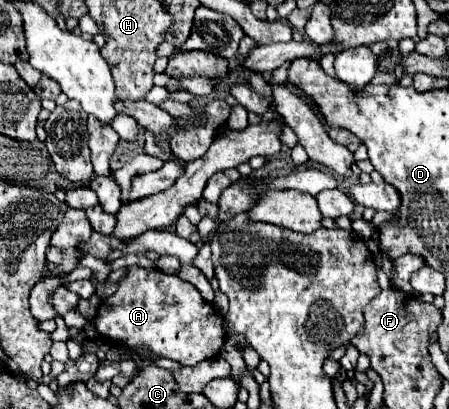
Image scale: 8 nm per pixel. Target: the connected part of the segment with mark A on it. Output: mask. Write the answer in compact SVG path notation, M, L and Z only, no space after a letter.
M138 265L128 267L126 275L118 281L116 293L102 301L94 319L94 329L100 337L110 339L112 345L124 345L130 351L150 351L152 355L162 355L182 365L198 365L204 359L216 357L222 349L222 343L226 341L222 317L210 303L202 299L194 285L182 281L178 275L168 275L160 269L146 269Z

